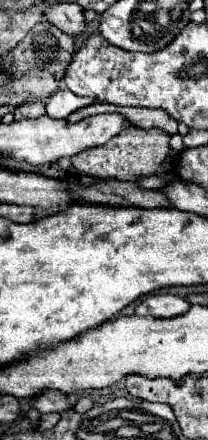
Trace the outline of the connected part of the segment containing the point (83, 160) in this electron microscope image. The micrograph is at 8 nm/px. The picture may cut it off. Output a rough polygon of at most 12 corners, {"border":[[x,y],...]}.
{"border":[[129,125],[71,161],[85,175],[135,181],[171,151],[163,129]]}

